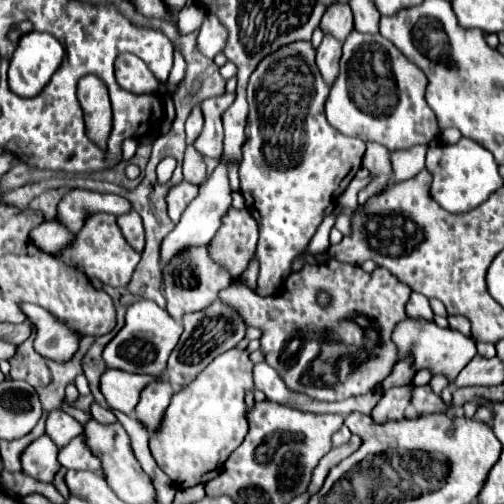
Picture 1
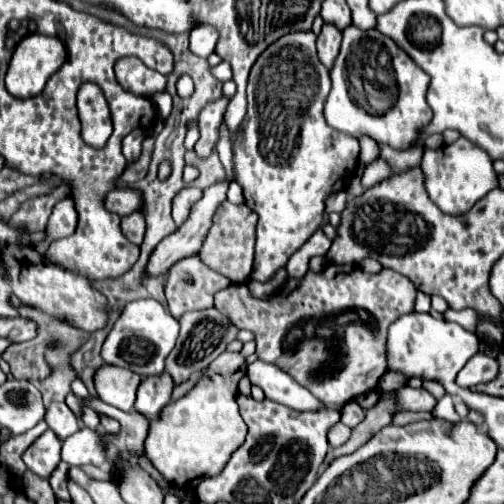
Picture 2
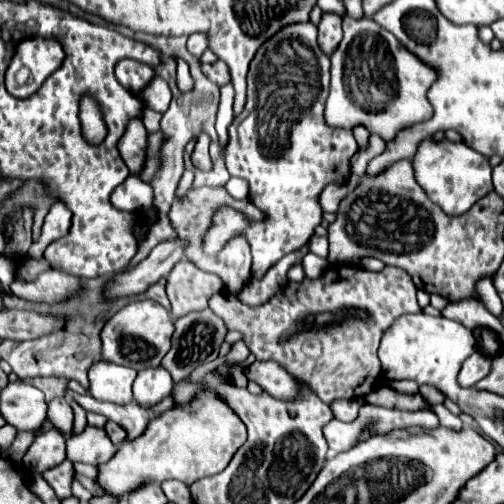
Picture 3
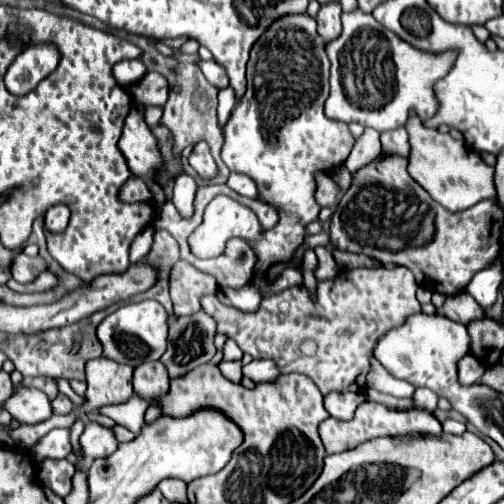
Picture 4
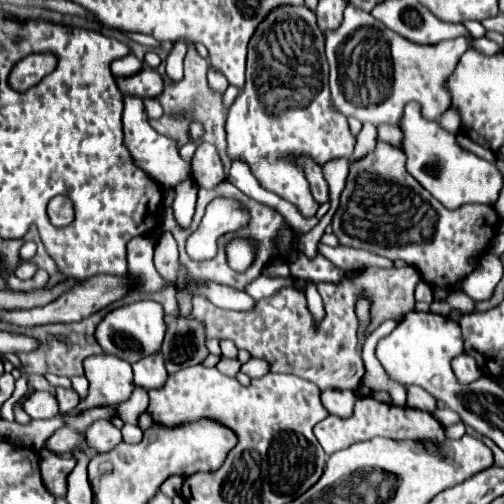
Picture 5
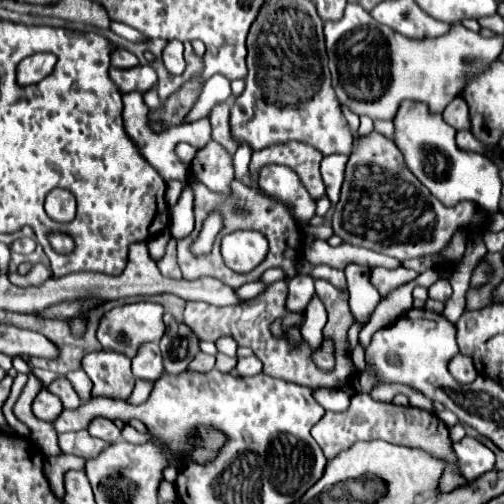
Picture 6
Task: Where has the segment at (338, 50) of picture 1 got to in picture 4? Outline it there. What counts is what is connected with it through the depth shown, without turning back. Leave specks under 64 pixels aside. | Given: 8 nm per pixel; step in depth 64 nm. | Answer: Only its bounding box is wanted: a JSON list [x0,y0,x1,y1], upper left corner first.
[318,4,342,44]

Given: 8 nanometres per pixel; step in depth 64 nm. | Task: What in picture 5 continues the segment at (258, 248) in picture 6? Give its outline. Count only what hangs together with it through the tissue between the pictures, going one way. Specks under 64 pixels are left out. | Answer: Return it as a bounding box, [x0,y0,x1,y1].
[226,240,254,272]

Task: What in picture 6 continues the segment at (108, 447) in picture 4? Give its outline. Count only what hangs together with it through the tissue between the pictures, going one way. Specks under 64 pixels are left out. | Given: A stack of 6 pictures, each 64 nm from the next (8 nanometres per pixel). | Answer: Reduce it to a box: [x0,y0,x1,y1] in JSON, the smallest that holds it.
[88,418,120,444]

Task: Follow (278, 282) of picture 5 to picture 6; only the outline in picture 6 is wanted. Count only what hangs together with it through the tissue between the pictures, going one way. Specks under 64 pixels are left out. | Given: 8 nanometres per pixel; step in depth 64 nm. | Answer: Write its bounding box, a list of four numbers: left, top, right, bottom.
[236,280,268,298]

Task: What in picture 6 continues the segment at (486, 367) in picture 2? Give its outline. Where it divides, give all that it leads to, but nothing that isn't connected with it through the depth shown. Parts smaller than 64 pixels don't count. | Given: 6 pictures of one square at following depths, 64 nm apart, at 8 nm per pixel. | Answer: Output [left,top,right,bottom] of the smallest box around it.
[450,354,478,384]

